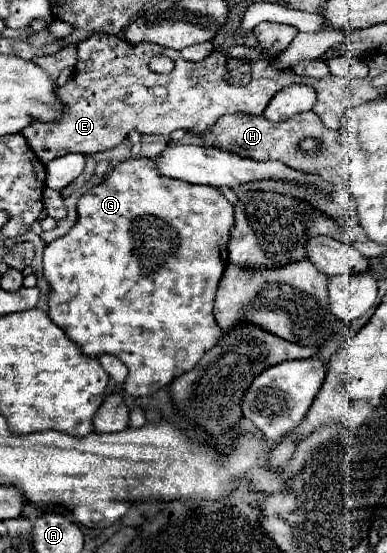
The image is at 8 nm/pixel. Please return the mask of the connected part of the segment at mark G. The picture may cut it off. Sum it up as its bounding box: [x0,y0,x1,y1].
[43,159,233,397]

